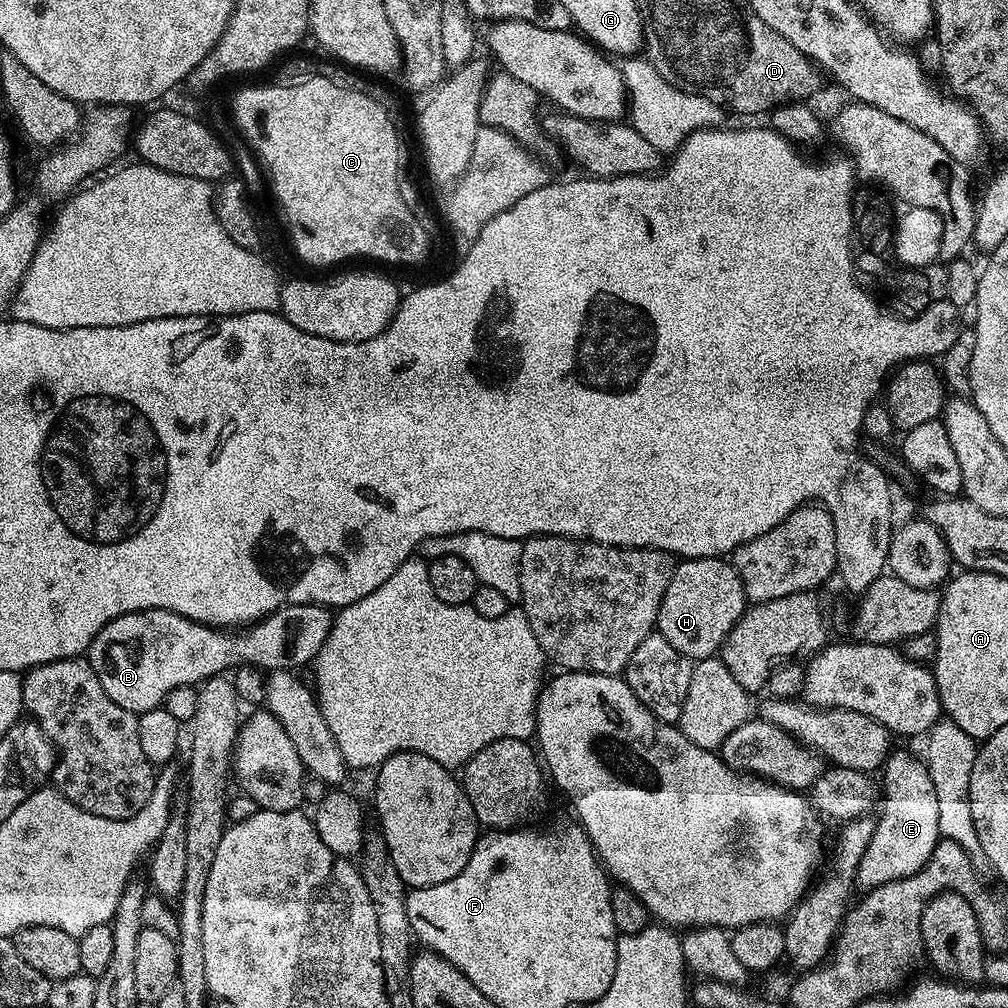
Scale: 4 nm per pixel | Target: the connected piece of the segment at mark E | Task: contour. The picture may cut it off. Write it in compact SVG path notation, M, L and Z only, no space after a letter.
M893 749L881 769L880 816L856 871L855 887L863 893L886 882L917 873L929 861L940 835L938 796L927 763L906 750Z

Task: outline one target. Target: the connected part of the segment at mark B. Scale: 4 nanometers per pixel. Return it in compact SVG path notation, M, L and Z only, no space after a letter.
M286 604L243 630L225 630L200 624L170 610L143 608L140 612L127 612L111 620L88 647L86 659L91 662L94 674L98 674L102 690L106 690L106 694L110 694L118 706L139 714L161 707L170 690L199 685L212 676L227 673L227 668L240 670L251 666L256 670L264 668L268 672L287 672L301 670L307 664L309 667L322 650L332 629L333 619L333 609L325 608L322 604Z

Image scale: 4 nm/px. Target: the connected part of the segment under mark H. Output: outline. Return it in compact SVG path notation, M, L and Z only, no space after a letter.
M718 556L681 559L672 571L670 586L666 586L656 628L678 654L693 662L707 660L719 653L730 630L734 630L738 618L742 618L745 607L744 587L731 562Z

